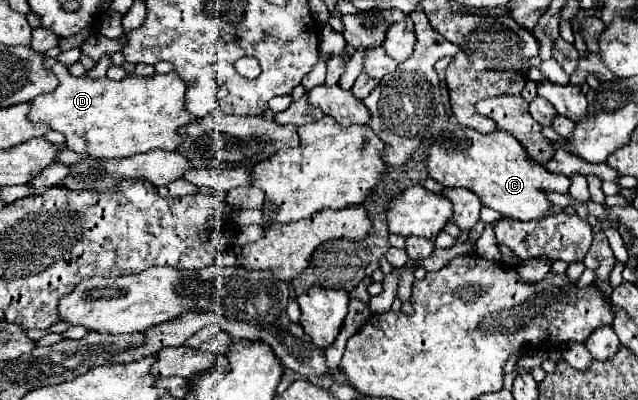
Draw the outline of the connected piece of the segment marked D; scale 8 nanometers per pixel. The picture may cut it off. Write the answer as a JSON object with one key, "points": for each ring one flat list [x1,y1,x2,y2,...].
{"points":[[61,63,53,65,51,71,59,79,59,85,51,93,33,97,29,121,45,123,49,129,63,133,67,149,75,153,121,159,153,149,173,151,185,141,177,129,195,121,183,107,187,87,175,71,153,77,125,77,123,81,73,77]]}

